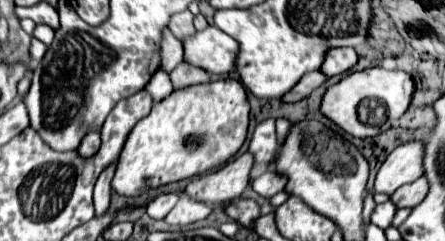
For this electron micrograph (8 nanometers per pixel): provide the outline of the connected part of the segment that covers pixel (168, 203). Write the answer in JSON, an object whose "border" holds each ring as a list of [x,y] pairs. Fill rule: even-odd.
{"border":[[[162,193],[158,197],[154,197],[148,205],[146,205],[146,213],[152,217],[152,219],[162,219],[178,201],[178,195],[176,193]]]}

